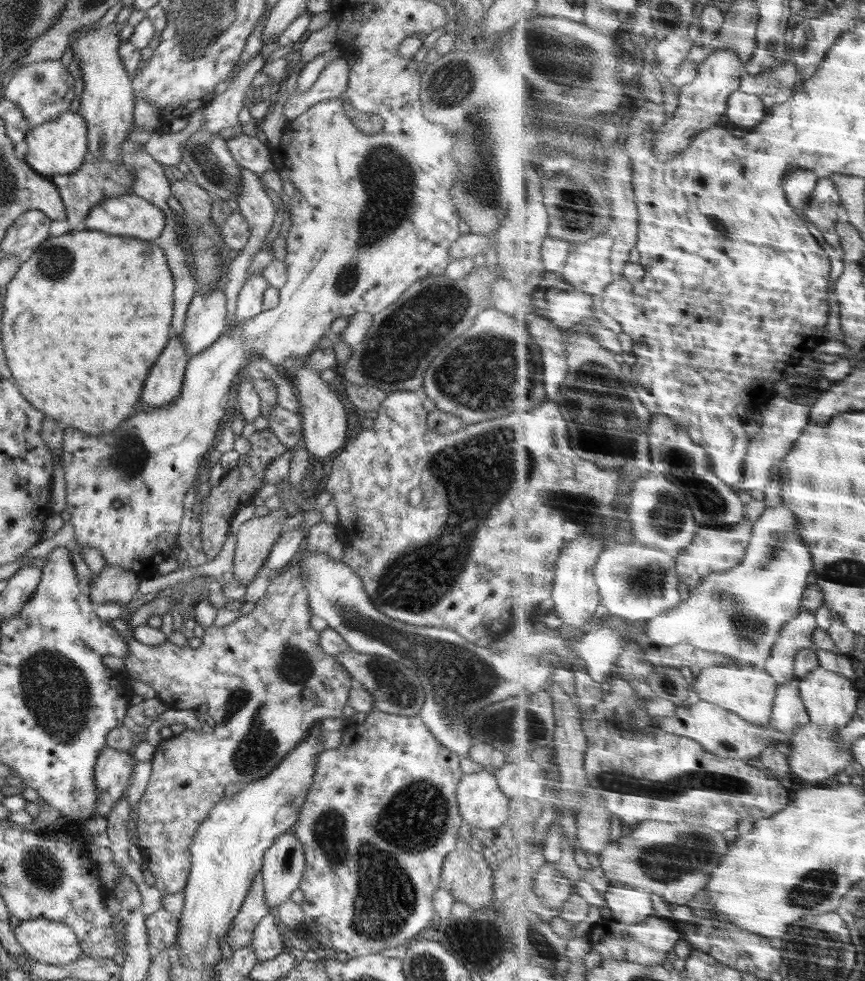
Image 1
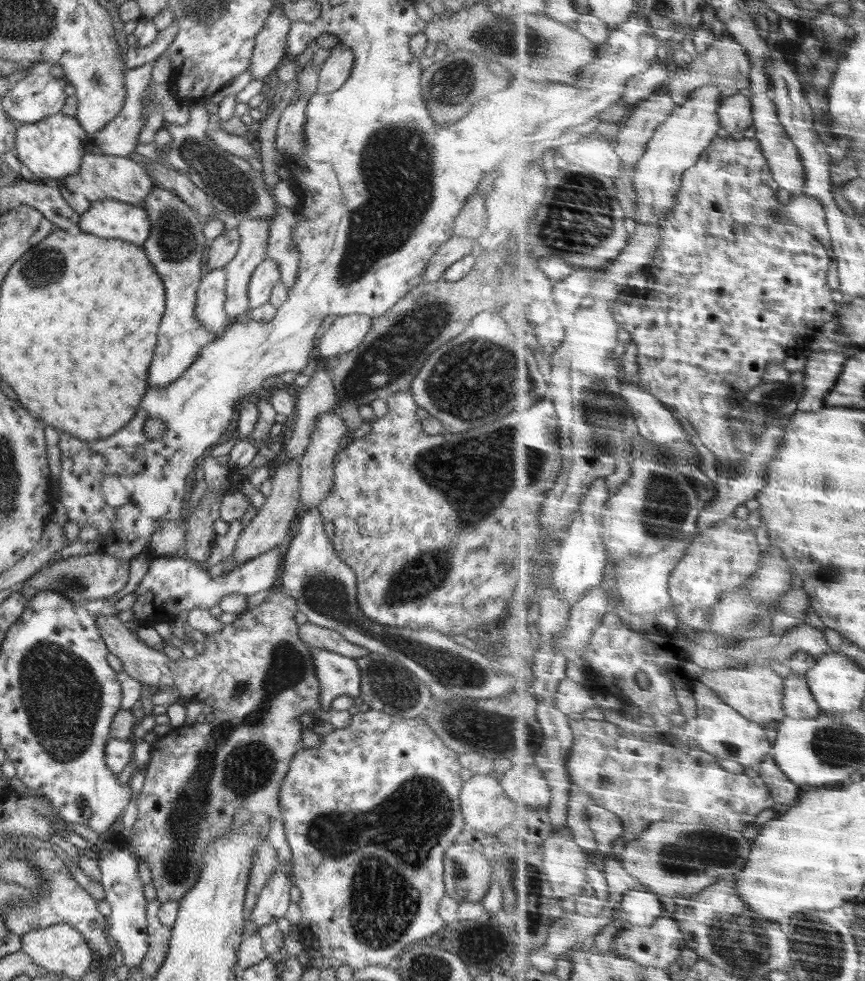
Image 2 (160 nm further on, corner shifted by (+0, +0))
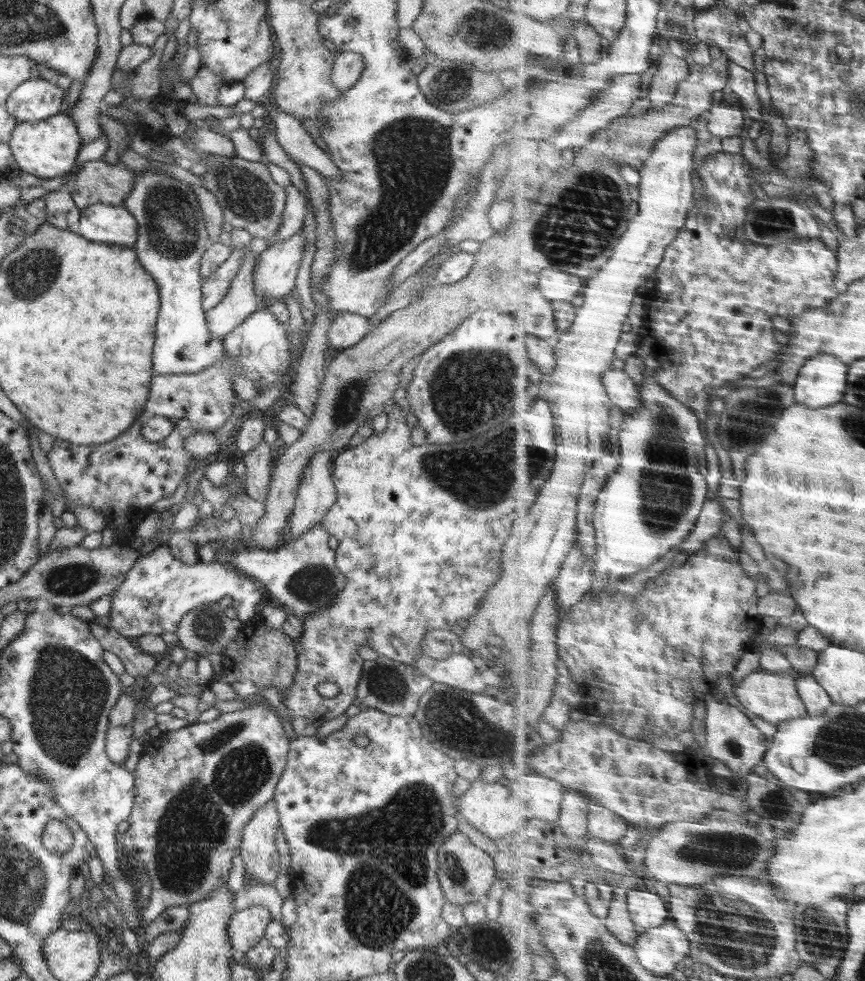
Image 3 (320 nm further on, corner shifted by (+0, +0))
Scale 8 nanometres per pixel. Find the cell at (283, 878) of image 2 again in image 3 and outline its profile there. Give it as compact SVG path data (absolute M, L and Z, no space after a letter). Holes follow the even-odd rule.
M251 906L230 917L229 940L240 961L265 936L266 927L272 920L273 916L263 906Z

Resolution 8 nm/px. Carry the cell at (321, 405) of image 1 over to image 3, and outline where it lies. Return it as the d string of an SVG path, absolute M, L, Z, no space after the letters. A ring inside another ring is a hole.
M321 450L320 452L316 452L311 461L306 465L297 490L293 511L289 516L285 541L296 540L300 535L307 532L307 530L313 528L313 526L321 524L321 520L324 518L326 512L336 502L337 490L332 480L335 454L332 450Z

